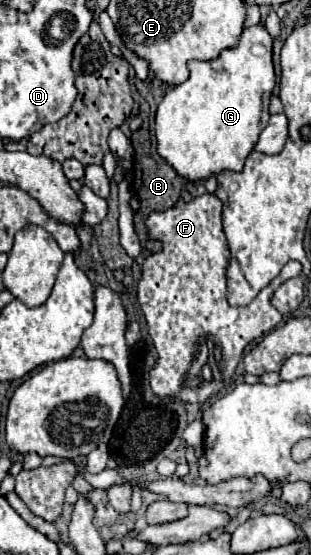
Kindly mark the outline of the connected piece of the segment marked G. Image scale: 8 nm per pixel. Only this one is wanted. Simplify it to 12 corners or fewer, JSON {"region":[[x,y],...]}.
{"region":[[257,24],[155,116],[157,152],[197,182],[243,168],[269,122],[273,38]]}

